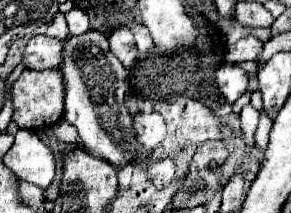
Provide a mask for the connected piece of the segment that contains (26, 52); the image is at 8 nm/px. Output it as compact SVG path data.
M35 36L23 48L23 66L27 70L59 68L61 64L61 40L49 36Z

